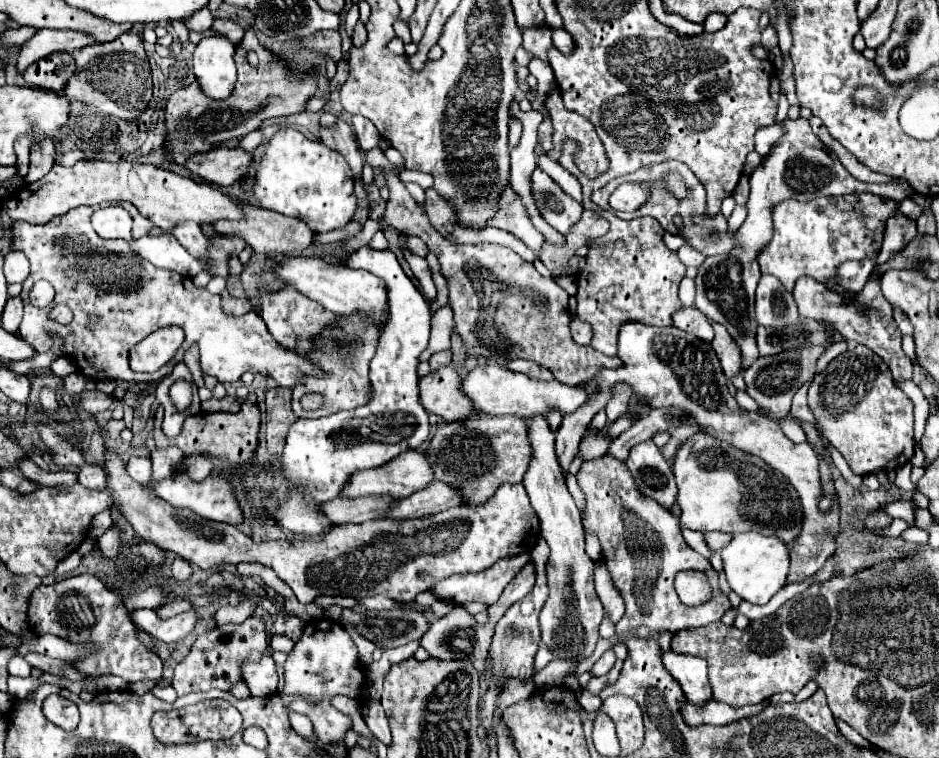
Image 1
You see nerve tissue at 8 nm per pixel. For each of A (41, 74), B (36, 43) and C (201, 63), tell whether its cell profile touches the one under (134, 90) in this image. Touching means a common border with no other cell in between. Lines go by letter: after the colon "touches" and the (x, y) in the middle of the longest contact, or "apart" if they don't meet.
A: touches (73, 73)
B: touches (82, 46)
C: apart

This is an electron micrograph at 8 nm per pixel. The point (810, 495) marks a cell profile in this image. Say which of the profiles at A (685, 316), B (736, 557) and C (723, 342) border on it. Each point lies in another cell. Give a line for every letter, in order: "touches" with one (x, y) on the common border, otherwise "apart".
A: touches (690, 333)
B: touches (788, 568)
C: touches (719, 360)

